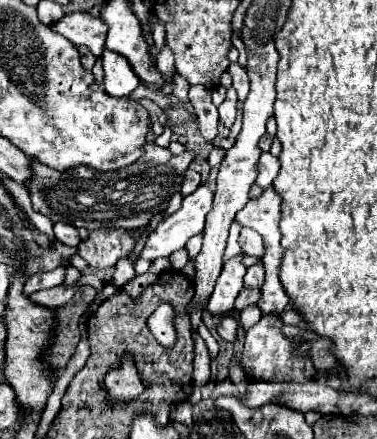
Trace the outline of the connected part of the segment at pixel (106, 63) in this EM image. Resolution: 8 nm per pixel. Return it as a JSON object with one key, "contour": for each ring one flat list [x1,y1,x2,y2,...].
{"contour":[[104,49,102,53,102,67,104,67,104,91,112,97,128,97,138,85,140,79,136,77,136,73,130,69,128,61,114,53]]}

